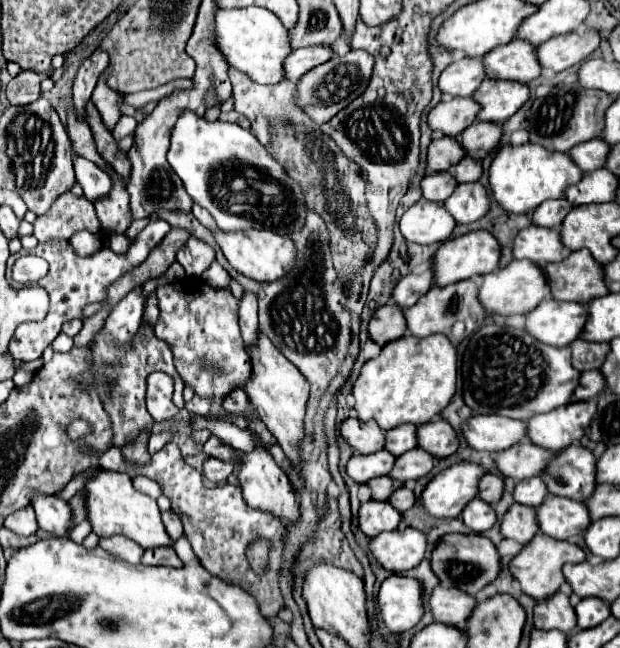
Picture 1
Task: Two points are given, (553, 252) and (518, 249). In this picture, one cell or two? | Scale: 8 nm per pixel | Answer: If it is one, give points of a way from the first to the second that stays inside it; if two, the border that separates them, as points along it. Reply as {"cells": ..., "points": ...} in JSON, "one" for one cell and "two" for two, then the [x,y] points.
{"cells":"one","points":[[536,244]]}

